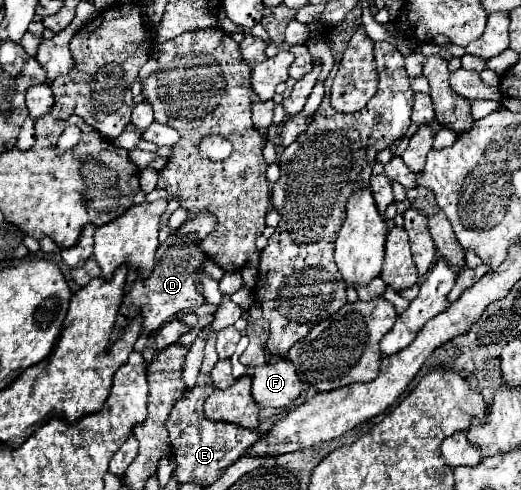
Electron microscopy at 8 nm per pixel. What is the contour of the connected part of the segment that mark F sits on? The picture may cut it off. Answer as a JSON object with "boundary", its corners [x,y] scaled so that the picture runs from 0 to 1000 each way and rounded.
{"boundary":[[[522,737],[488,753],[484,810],[503,831],[549,831],[580,802],[557,737]]]}

